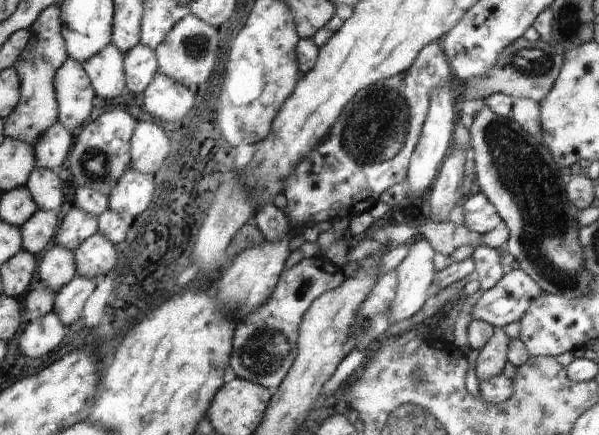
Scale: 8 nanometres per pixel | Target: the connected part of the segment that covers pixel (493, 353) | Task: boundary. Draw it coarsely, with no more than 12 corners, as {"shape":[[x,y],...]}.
{"shape":[[503,327],[475,360],[479,381],[492,379],[508,361],[510,340]]}

